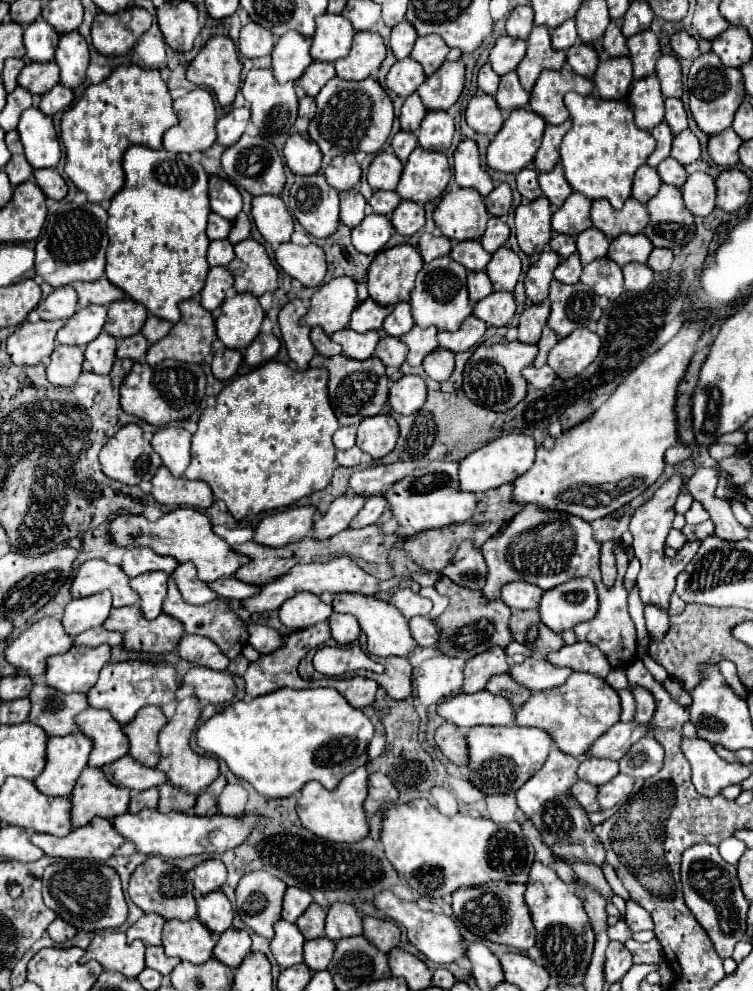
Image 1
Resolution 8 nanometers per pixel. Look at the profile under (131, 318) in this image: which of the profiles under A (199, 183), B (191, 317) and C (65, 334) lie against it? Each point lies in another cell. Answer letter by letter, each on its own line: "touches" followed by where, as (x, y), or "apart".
A: touches (139, 302)
B: apart
C: touches (106, 318)

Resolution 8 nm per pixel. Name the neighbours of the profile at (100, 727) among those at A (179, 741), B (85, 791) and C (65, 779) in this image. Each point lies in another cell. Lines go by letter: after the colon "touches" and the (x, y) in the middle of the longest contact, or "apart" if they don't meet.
A: apart
B: touches (94, 766)
C: touches (92, 744)

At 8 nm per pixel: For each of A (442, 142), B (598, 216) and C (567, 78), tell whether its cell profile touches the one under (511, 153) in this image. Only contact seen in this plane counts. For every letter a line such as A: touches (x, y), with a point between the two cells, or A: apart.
A: apart
B: apart
C: touches (537, 114)

